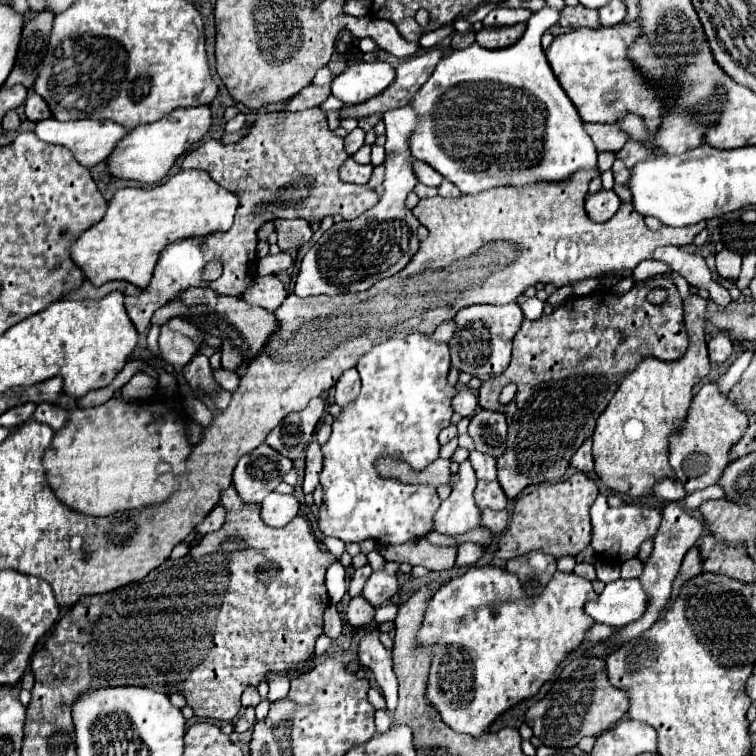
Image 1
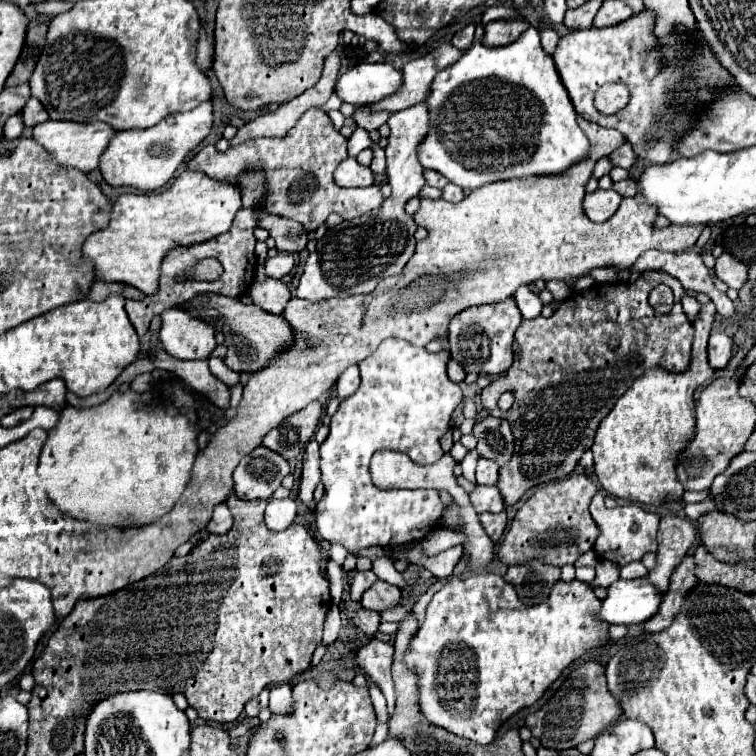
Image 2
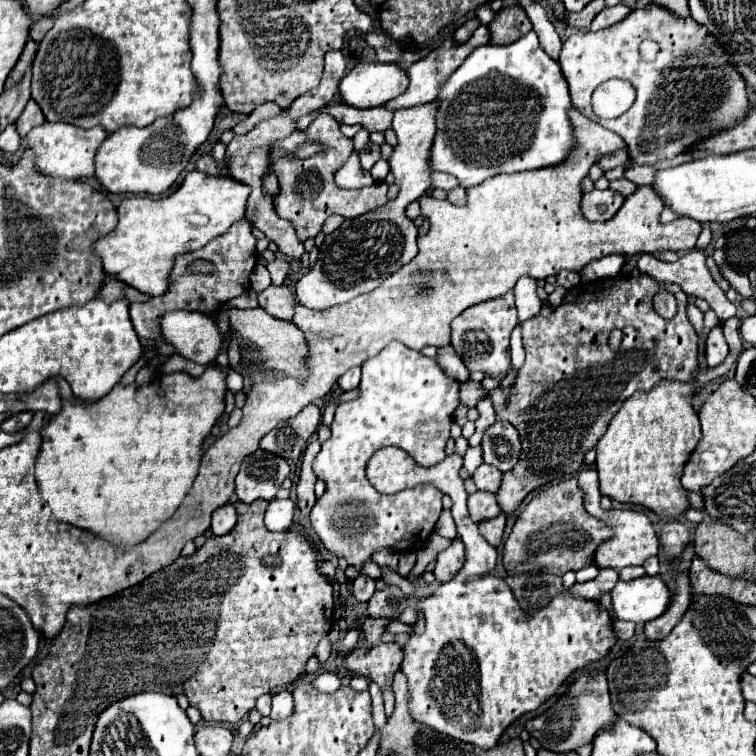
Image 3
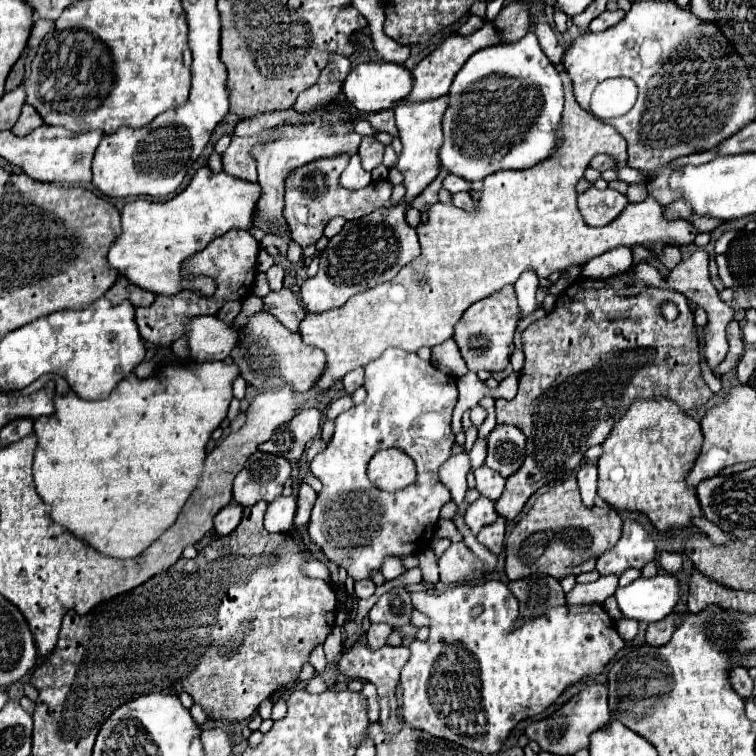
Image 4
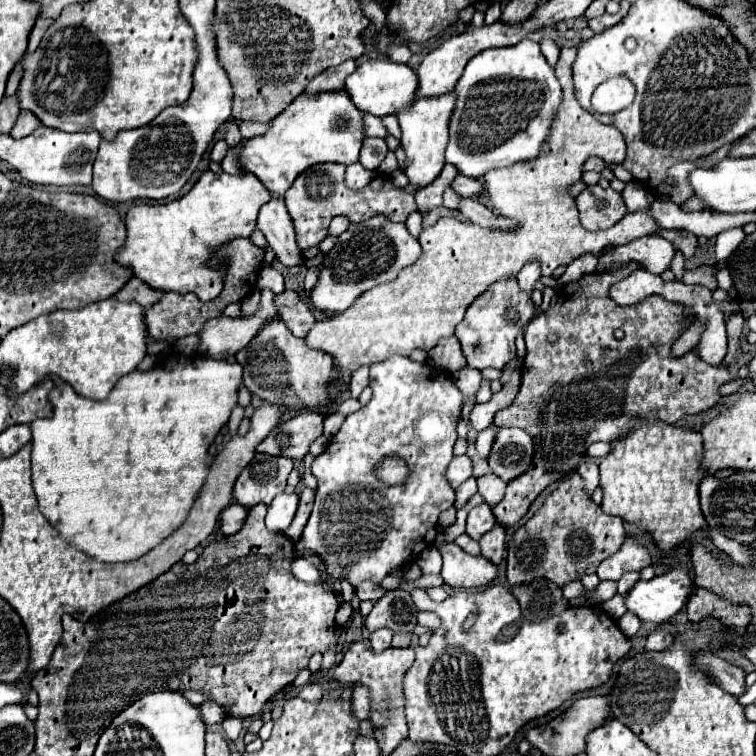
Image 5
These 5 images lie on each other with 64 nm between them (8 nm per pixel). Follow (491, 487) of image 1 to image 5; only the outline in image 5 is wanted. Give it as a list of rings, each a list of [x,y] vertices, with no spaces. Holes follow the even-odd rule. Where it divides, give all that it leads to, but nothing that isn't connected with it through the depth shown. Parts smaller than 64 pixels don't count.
[[[480,504],[468,512],[468,522],[466,522],[466,534],[472,540],[480,540],[482,534],[490,532],[494,528],[496,518],[492,514],[492,508],[488,504]]]

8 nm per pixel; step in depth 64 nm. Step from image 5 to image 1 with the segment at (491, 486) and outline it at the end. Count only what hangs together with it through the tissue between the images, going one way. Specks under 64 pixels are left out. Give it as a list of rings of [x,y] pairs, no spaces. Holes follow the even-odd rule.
[[[474,450],[470,452],[470,462],[476,470],[476,476],[478,480],[496,480],[496,460]]]

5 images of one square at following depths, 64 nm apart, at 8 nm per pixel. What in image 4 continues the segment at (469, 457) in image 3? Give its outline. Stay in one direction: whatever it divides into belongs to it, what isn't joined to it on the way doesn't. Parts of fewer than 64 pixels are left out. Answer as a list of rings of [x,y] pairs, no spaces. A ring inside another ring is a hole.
[[[478,438],[476,444],[474,444],[474,448],[472,448],[472,452],[468,456],[472,460],[472,470],[476,470],[478,466],[482,466],[484,460],[486,460],[486,438]]]

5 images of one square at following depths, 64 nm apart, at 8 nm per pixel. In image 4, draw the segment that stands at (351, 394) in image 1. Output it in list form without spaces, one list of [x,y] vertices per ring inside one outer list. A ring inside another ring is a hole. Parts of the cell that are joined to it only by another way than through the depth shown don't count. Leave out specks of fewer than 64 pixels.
[[[356,368],[356,370],[352,370],[352,372],[348,372],[346,376],[344,376],[344,388],[346,388],[346,392],[348,394],[352,394],[354,390],[358,390],[362,384],[364,384],[364,368]]]

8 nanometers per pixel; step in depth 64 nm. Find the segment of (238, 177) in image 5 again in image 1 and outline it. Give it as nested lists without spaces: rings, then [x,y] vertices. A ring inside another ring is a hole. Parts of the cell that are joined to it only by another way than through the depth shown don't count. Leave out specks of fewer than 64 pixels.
[[[180,170],[166,184],[148,188],[122,188],[108,204],[102,222],[86,230],[72,246],[72,258],[94,286],[124,280],[148,288],[160,252],[182,238],[208,236],[232,226],[238,196],[218,186],[202,170]]]

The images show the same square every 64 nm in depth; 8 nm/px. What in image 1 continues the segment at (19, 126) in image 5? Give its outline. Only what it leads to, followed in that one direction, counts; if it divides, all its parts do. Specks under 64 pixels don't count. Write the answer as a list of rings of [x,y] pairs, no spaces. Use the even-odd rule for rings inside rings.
[[[30,94],[24,106],[26,106],[26,120],[40,122],[40,120],[50,118],[50,110],[48,110],[46,102],[38,94]]]

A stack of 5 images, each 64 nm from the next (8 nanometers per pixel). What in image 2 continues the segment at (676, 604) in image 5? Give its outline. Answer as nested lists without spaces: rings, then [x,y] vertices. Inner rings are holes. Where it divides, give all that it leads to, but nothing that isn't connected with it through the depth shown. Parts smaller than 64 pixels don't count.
[[[648,576],[634,580],[616,580],[602,600],[600,618],[608,624],[642,624],[650,620],[662,602],[662,592],[650,584]]]

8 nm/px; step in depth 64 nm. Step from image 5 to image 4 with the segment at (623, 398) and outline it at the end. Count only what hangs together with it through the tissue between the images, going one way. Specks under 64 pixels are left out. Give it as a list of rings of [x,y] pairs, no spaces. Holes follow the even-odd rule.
[[[630,270],[606,280],[578,278],[578,284],[570,284],[558,296],[552,312],[534,320],[524,330],[522,340],[526,362],[520,374],[520,388],[514,400],[496,400],[496,422],[520,428],[528,438],[528,446],[522,468],[506,478],[504,494],[496,502],[498,516],[514,520],[536,490],[576,472],[584,452],[606,440],[610,428],[614,428],[634,400],[658,400],[660,396],[672,398],[682,412],[690,412],[702,408],[712,398],[712,392],[702,378],[700,348],[694,338],[694,314],[688,300],[674,290],[656,288],[644,290],[634,298],[622,298],[620,290],[624,290],[630,280]],[[666,302],[672,302],[678,308],[678,318],[672,322],[662,316],[662,304]]]

